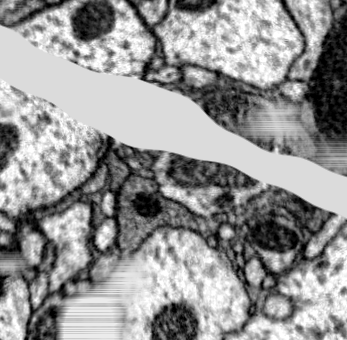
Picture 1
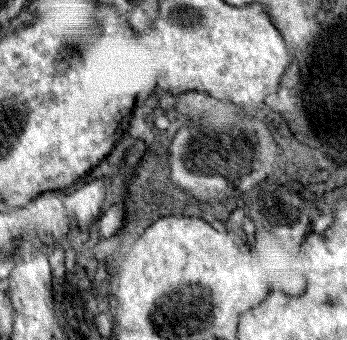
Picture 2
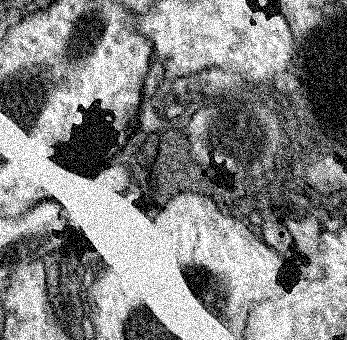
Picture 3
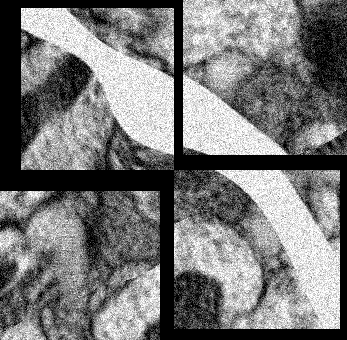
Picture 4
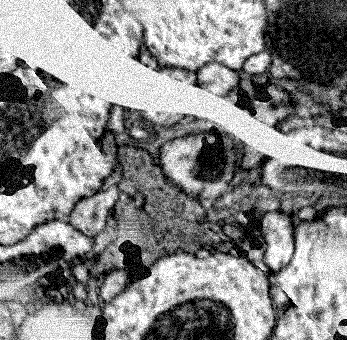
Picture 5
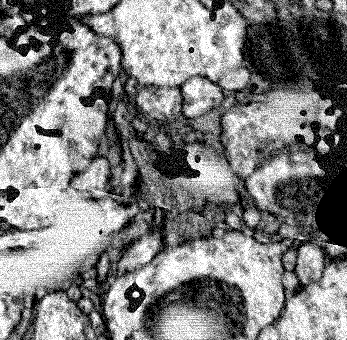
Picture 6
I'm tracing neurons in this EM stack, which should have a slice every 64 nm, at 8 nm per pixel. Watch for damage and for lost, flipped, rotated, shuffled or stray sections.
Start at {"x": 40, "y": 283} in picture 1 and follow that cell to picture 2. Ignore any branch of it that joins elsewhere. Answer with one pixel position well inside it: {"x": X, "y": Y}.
{"x": 58, "y": 268}

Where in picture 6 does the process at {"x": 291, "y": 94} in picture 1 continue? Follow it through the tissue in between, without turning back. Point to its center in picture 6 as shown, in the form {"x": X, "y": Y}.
{"x": 238, "y": 79}

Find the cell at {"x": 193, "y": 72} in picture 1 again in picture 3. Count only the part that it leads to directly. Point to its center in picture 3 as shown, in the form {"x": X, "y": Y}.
{"x": 214, "y": 81}

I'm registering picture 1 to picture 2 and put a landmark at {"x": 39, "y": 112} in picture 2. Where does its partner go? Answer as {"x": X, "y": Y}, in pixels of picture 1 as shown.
{"x": 35, "y": 130}

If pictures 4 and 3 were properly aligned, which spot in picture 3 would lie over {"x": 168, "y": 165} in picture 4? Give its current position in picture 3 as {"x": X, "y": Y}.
{"x": 205, "y": 98}

